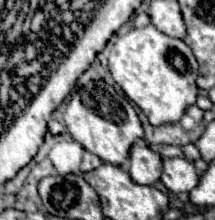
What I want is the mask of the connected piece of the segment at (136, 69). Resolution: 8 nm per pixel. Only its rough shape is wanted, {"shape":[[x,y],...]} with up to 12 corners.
{"shape":[[154,26],[116,40],[116,84],[152,126],[196,104],[198,62]]}

